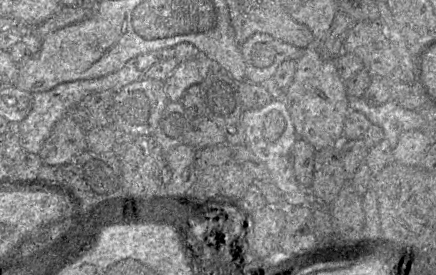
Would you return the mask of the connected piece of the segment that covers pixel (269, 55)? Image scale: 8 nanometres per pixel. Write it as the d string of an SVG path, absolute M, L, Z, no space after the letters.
M265 33L252 35L240 48L245 63L245 80L253 84L272 80L282 62L297 61L304 50Z

